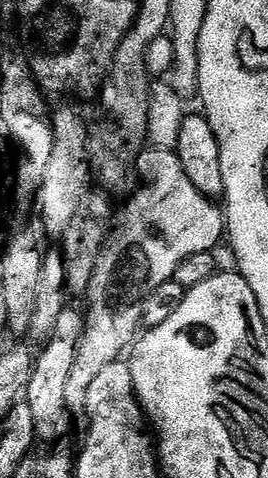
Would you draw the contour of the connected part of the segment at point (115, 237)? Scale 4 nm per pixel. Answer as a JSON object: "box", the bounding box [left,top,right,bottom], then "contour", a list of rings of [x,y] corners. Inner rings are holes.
{"box":[66,147,224,418],"contour":[[[158,147],[143,151],[138,157],[136,172],[140,180],[142,176],[142,189],[129,197],[130,205],[118,221],[113,221],[84,298],[85,324],[67,386],[66,406],[74,418],[85,413],[88,390],[92,390],[96,374],[106,366],[119,363],[123,359],[122,351],[135,343],[142,328],[142,306],[146,299],[160,290],[164,282],[174,278],[184,258],[204,254],[224,240],[223,209],[192,186],[192,178],[184,172],[177,151]]]}

